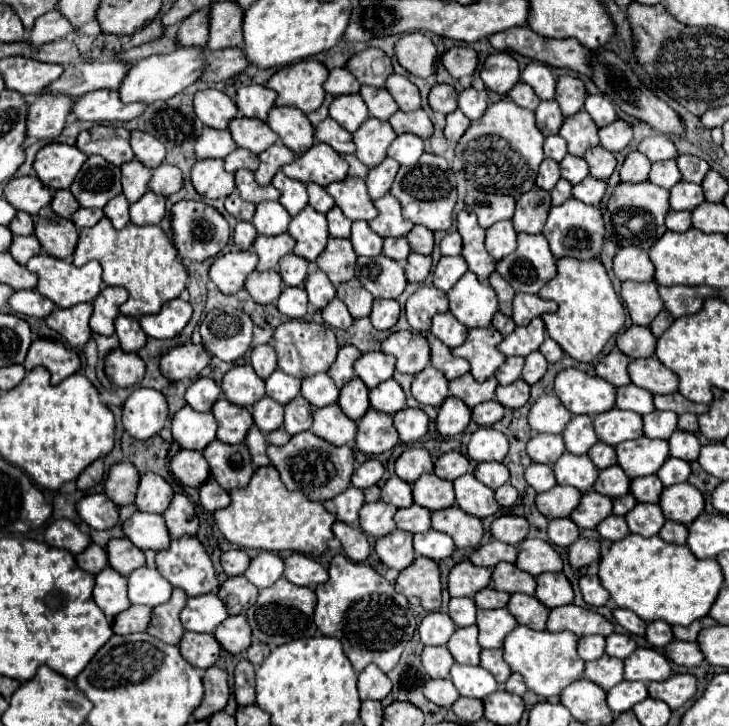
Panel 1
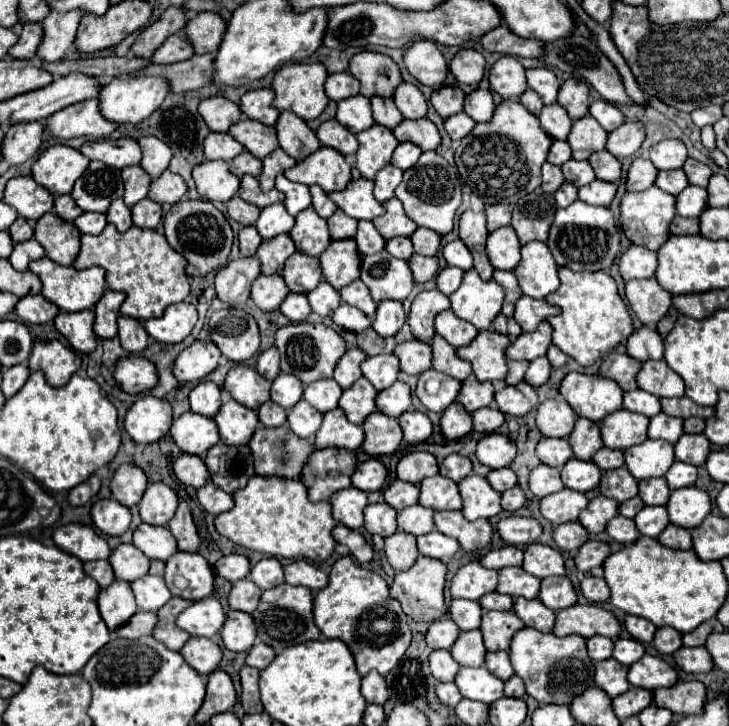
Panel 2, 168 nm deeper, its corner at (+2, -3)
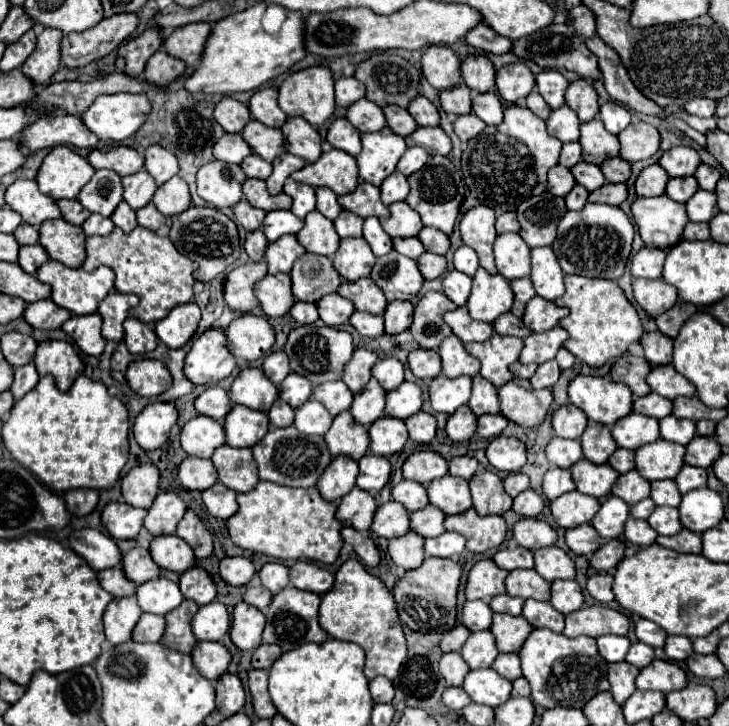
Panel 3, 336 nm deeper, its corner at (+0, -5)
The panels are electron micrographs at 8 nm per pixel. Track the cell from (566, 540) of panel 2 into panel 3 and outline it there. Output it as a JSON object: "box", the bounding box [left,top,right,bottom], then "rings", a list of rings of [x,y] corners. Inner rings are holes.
{"box":[566,524,604,556],"rings":[[[584,524],[578,528],[566,530],[566,544],[574,554],[588,556],[588,554],[594,554],[604,544],[604,540],[600,538],[600,534],[594,530],[592,524]]]}

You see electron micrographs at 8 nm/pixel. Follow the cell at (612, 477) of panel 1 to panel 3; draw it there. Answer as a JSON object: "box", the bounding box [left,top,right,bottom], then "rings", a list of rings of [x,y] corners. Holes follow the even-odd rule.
{"box":[612,470,650,506],"rings":[[[632,470],[618,478],[616,486],[612,488],[612,494],[632,506],[632,504],[638,504],[640,500],[650,496],[650,482],[644,480],[636,470]]]}

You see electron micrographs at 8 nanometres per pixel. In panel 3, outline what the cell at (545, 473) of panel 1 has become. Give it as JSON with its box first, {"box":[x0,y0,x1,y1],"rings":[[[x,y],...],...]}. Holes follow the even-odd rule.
{"box":[544,466,576,500],"rings":[[[552,466],[546,476],[544,476],[544,494],[548,496],[548,500],[554,500],[566,492],[572,492],[576,490],[576,484],[572,480],[572,474],[570,470],[562,470],[562,468],[556,468]]]}

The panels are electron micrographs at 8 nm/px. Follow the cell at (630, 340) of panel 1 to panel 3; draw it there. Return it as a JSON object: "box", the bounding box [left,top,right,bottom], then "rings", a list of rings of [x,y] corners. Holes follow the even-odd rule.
{"box":[640,332,672,366],"rings":[[[648,332],[640,338],[640,344],[644,346],[644,356],[652,366],[664,366],[672,362],[672,340],[664,336],[662,332]]]}

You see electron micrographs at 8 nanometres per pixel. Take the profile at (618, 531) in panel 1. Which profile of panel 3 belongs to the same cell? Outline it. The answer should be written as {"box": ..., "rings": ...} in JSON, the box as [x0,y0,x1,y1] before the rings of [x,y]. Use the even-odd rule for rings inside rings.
{"box":[624,518,658,546],"rings":[[[628,518],[626,522],[626,530],[624,530],[624,538],[632,544],[638,546],[648,546],[654,544],[658,532],[654,528],[650,528],[650,524],[646,520],[636,520],[636,518]]]}

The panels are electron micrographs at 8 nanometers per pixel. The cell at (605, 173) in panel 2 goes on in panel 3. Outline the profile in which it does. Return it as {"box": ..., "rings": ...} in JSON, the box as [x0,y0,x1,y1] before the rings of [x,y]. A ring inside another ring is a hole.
{"box":[600,156,630,184],"rings":[[[620,156],[604,160],[600,168],[602,168],[604,176],[606,176],[606,182],[618,184],[618,182],[626,182],[630,178],[630,162],[622,160]]]}

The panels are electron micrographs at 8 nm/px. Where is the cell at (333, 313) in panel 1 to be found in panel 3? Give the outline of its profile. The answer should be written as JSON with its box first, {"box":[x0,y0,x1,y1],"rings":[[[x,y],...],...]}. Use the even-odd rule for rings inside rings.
{"box":[350,312,384,338],"rings":[[[354,312],[350,318],[350,324],[368,338],[376,338],[380,334],[384,334],[384,320],[382,316],[374,316],[368,312]]]}

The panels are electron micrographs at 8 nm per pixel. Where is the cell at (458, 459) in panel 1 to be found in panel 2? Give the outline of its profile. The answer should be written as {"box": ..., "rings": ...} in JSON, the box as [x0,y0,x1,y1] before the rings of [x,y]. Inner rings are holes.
{"box":[440,454,472,482],"rings":[[[450,454],[440,464],[440,474],[450,478],[450,480],[454,480],[454,482],[460,482],[470,472],[472,472],[472,462],[466,456],[460,456],[460,454]]]}

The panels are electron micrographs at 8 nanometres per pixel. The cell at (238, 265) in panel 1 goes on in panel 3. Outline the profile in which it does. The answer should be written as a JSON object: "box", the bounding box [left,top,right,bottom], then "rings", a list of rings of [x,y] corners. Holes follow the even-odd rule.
{"box":[224,262,266,312],"rings":[[[248,262],[244,266],[234,268],[224,282],[224,300],[234,312],[250,312],[256,308],[260,302],[254,296],[254,284],[264,278],[266,272],[266,262]]]}

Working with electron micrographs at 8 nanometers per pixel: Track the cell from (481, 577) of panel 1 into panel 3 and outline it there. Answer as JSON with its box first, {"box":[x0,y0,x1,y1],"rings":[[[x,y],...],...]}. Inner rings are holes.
{"box":[466,560,508,600],"rings":[[[480,560],[472,566],[466,582],[466,598],[468,600],[484,600],[494,598],[498,594],[506,592],[504,580],[508,576],[508,570],[502,570],[496,566],[494,560]]]}

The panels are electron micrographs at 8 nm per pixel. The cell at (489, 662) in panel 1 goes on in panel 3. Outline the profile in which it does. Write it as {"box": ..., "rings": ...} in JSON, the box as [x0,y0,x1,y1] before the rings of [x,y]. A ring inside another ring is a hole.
{"box":[492,654,522,680],"rings":[[[498,654],[494,666],[492,666],[500,676],[504,676],[506,680],[516,680],[522,676],[522,668],[520,668],[520,658],[518,654]]]}

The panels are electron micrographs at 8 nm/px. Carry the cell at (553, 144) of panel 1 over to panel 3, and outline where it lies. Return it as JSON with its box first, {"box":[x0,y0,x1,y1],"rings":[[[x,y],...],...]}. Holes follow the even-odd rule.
{"box":[560,142,582,168],"rings":[[[580,142],[564,144],[562,154],[560,154],[560,164],[566,166],[566,168],[572,168],[572,166],[578,164],[580,160],[582,160],[582,146],[580,146]]]}

